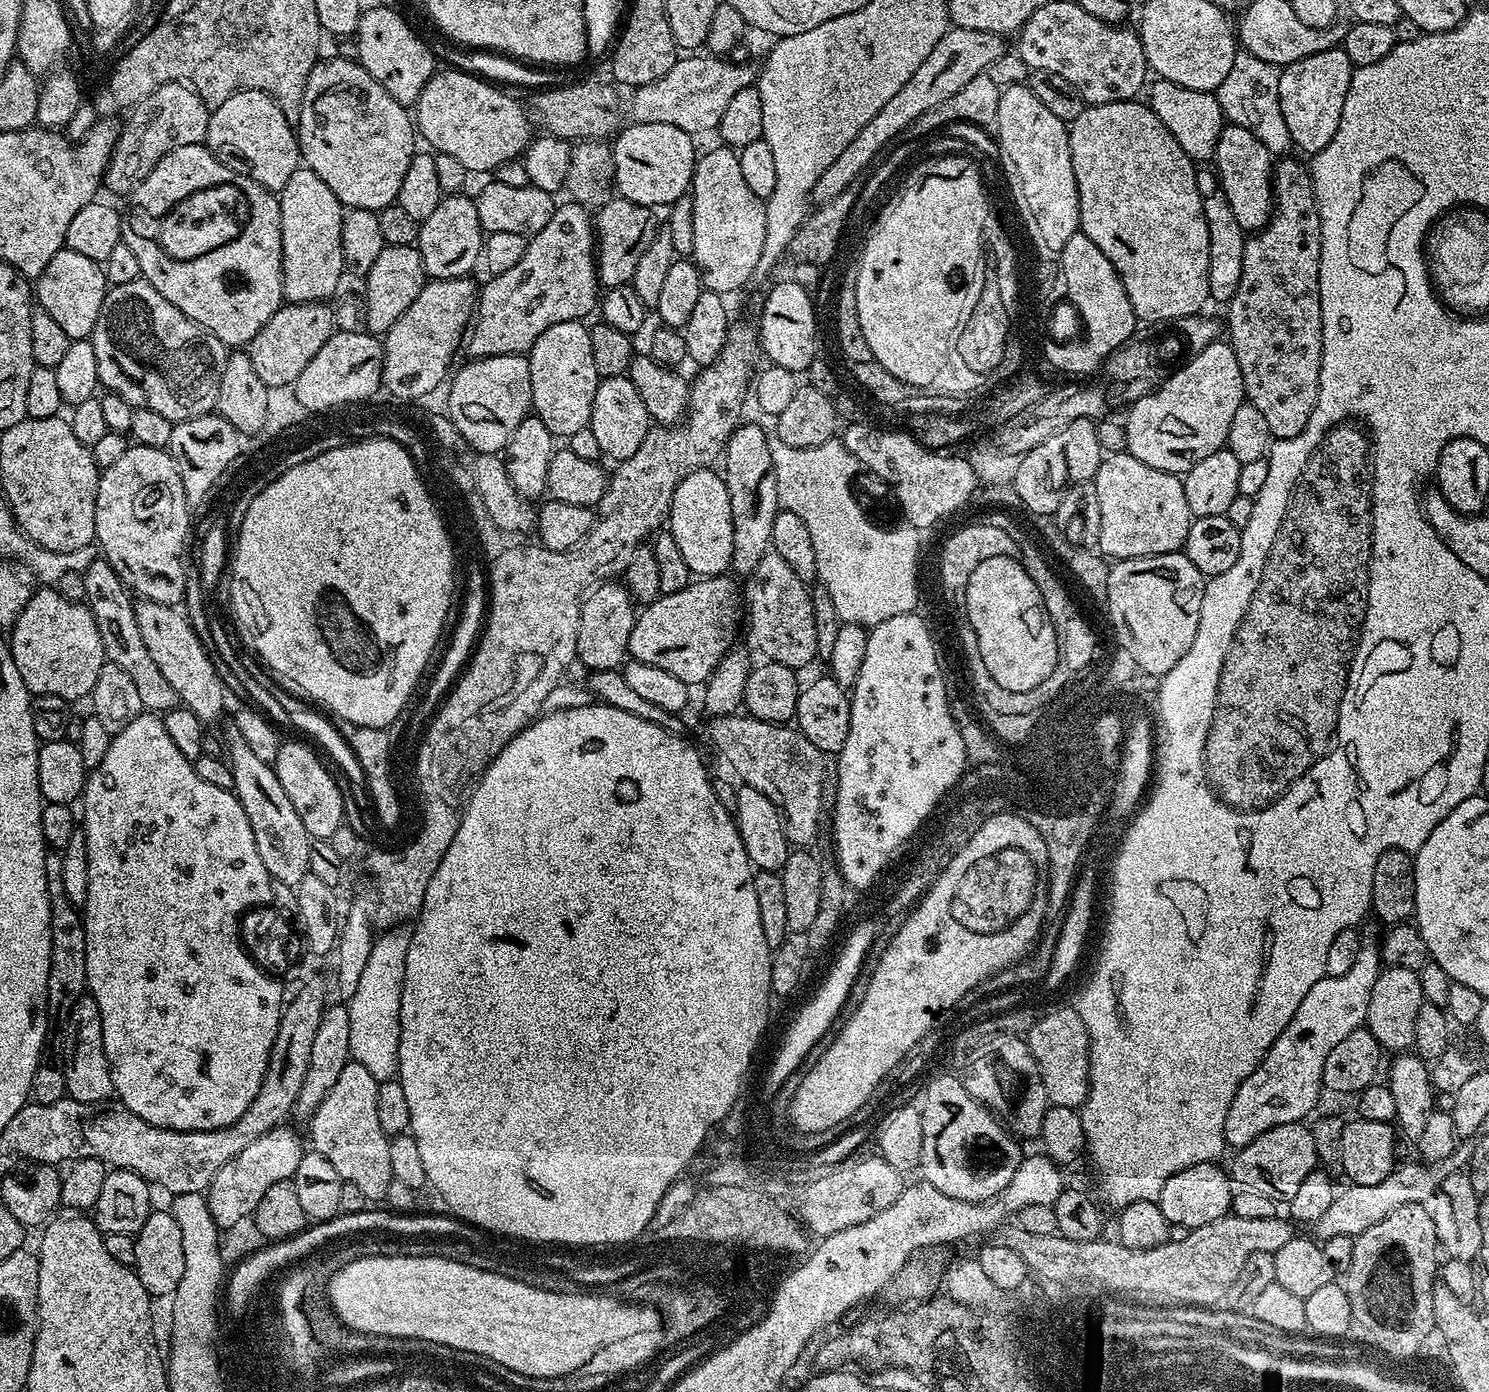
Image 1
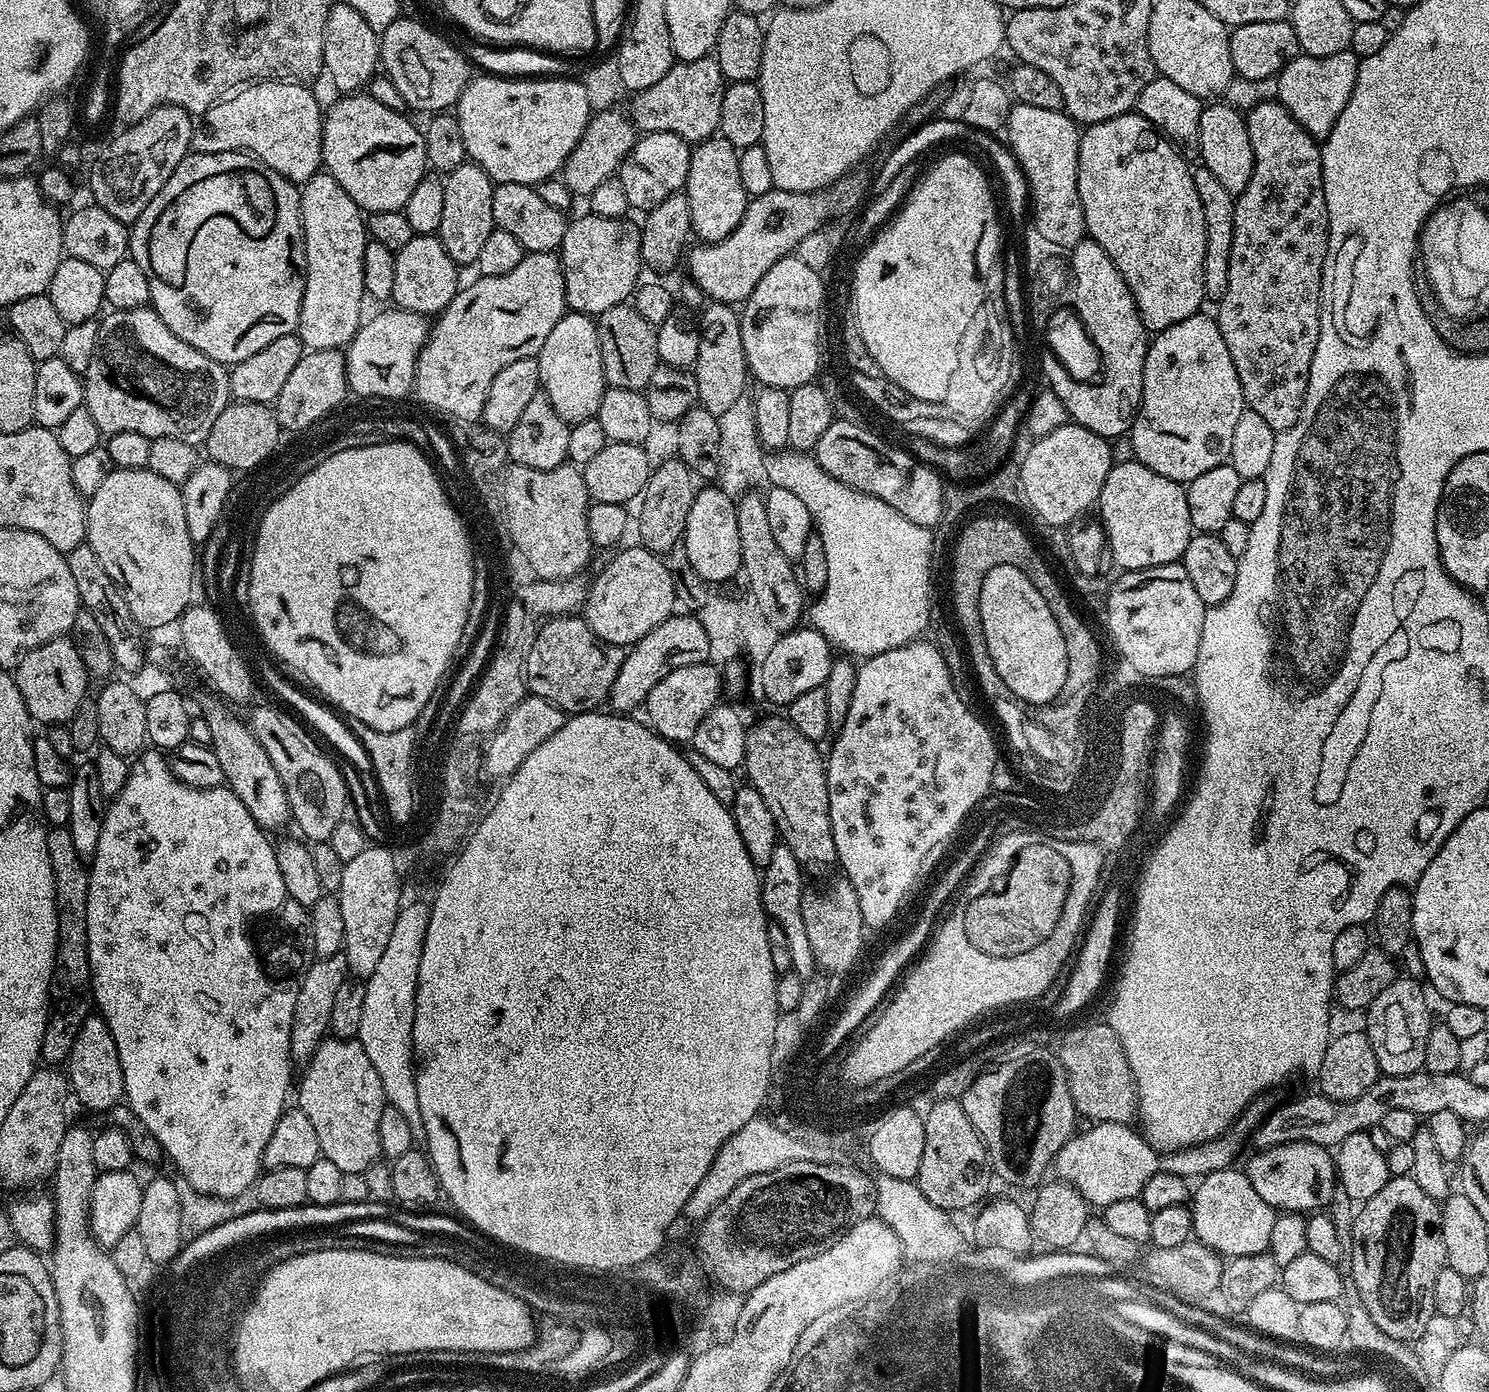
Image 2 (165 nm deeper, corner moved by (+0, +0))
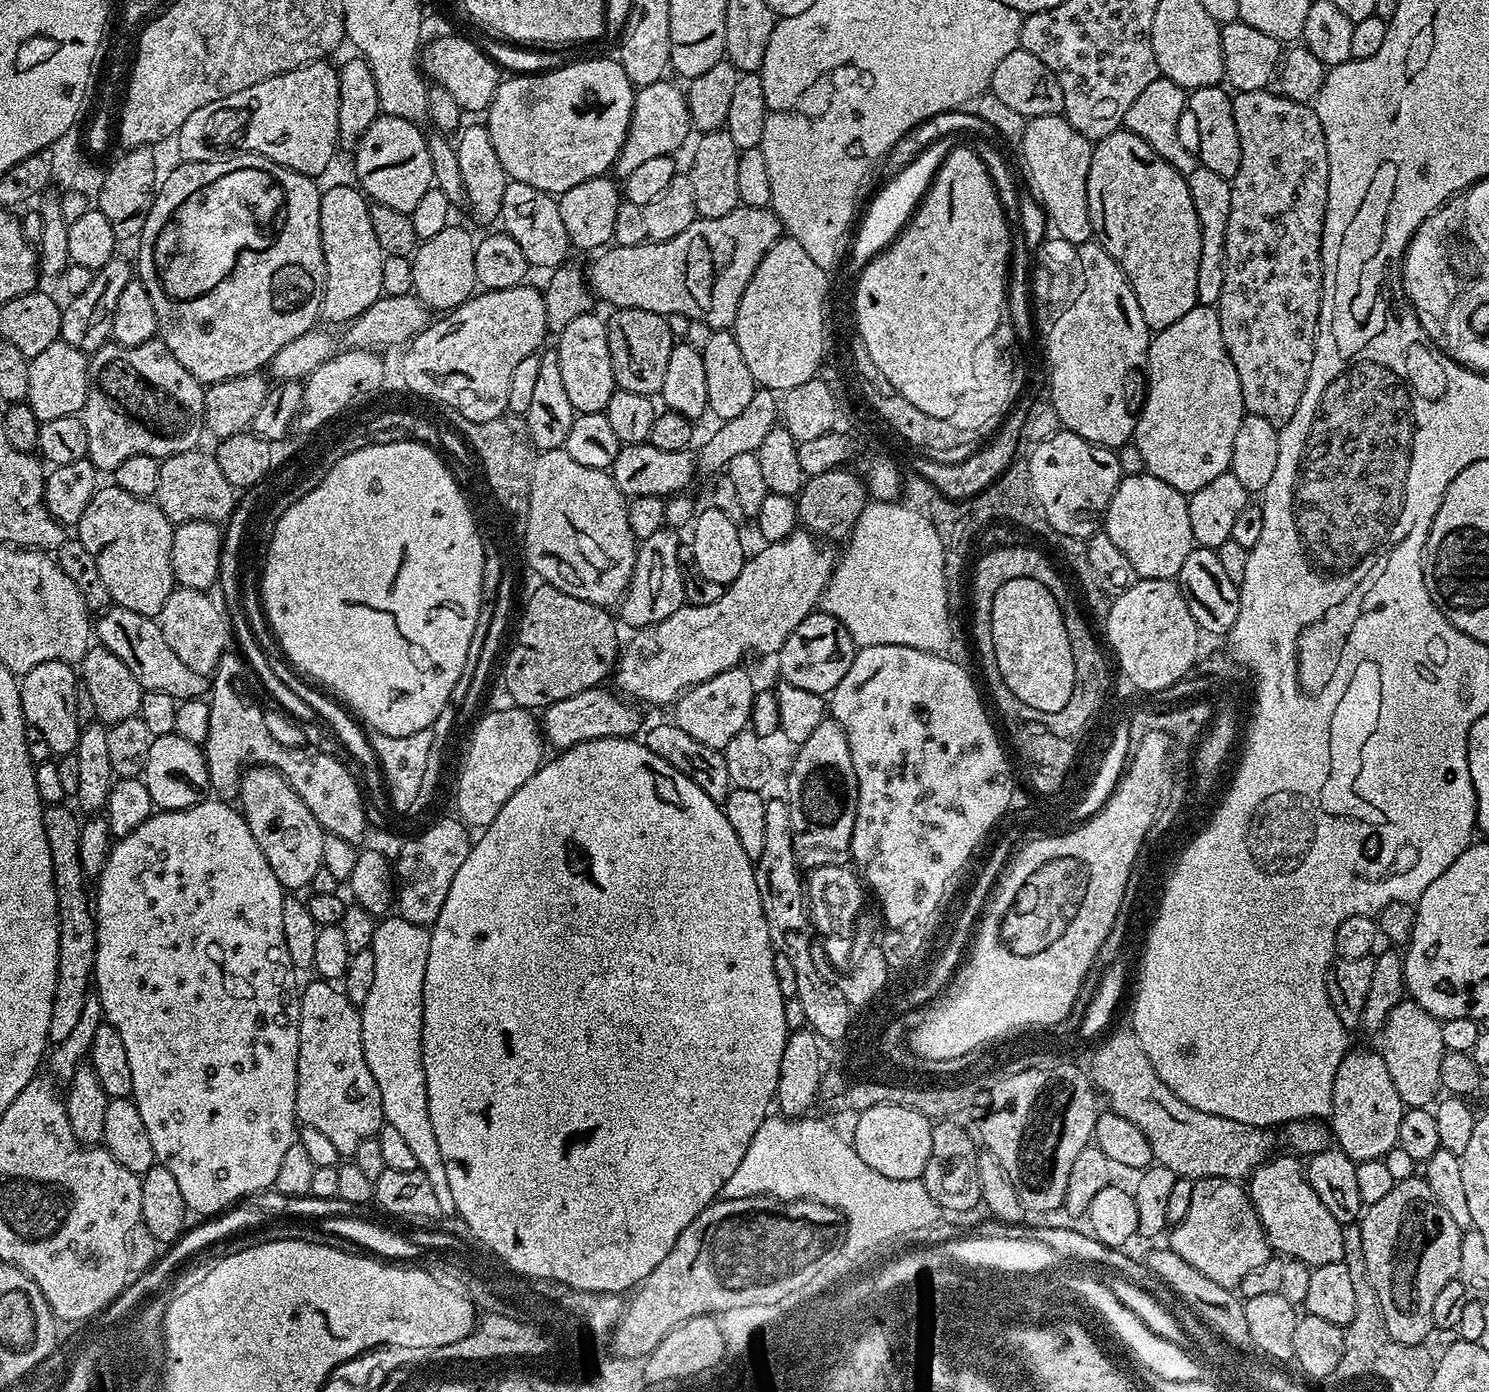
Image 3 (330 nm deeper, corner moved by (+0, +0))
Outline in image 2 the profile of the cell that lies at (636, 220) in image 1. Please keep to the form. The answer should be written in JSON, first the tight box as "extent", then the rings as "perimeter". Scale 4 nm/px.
{"extent":[558,216,642,318],"perimeter":[[[580,216],[569,223],[558,249],[564,268],[566,302],[573,312],[598,318],[610,306],[625,303],[636,291],[642,277],[642,238],[640,224],[632,218]]]}

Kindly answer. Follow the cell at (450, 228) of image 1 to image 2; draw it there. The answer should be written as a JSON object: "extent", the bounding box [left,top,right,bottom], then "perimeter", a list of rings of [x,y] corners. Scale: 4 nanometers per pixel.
{"extent":[439,162,494,266],"perimeter":[[[465,162],[454,171],[443,177],[446,190],[446,203],[442,210],[442,226],[439,230],[442,246],[446,246],[446,252],[457,266],[475,265],[478,254],[486,238],[490,238],[494,222],[494,182],[482,170],[480,164]]]}

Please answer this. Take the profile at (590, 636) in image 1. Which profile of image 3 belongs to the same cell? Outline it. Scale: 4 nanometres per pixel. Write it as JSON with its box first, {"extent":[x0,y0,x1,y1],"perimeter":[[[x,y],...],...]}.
{"extent":[618,526,685,630],"perimeter":[[[670,526],[662,527],[655,534],[650,534],[649,538],[642,540],[639,543],[636,551],[635,566],[632,571],[632,580],[628,584],[628,590],[624,593],[619,601],[618,609],[620,608],[619,619],[632,627],[632,630],[648,628],[652,624],[662,622],[662,618],[670,618],[670,614],[685,605],[685,586],[684,575],[681,564],[678,564],[678,556],[680,554],[680,538],[679,532]]]}

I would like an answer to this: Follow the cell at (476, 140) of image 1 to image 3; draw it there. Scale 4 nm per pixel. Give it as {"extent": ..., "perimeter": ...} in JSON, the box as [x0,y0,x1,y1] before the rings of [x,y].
{"extent":[486,59,636,194],"perimeter":[[[619,59],[575,60],[565,64],[563,68],[545,71],[543,74],[512,74],[501,79],[498,90],[486,109],[486,117],[488,116],[486,127],[490,134],[490,142],[494,142],[494,151],[498,153],[498,162],[502,162],[504,173],[507,174],[509,180],[526,182],[526,186],[538,186],[538,190],[543,192],[561,194],[570,190],[571,187],[578,186],[579,183],[586,182],[587,179],[603,177],[615,165],[632,121],[632,107],[636,105],[634,85],[626,78],[626,70],[622,70]]]}

